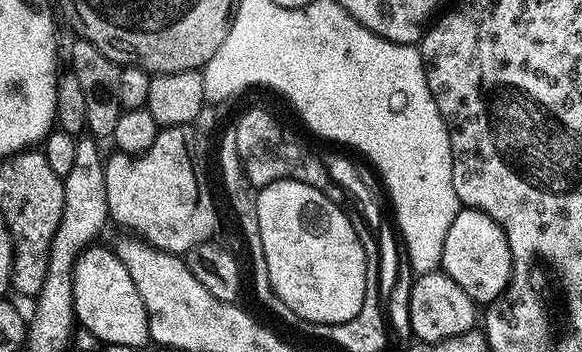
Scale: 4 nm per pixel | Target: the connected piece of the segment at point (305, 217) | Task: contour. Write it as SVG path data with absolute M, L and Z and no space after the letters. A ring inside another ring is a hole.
M276 180L257 192L257 217L259 218L259 239L263 241L263 258L267 258L267 274L273 287L273 292L291 310L299 321L306 320L309 326L314 324L342 324L355 314L363 306L363 298L367 294L367 258L363 258L363 246L359 242L359 234L355 234L355 226L351 226L349 212L342 205L331 202L331 198L324 192L320 192L315 186L307 186L298 180Z

